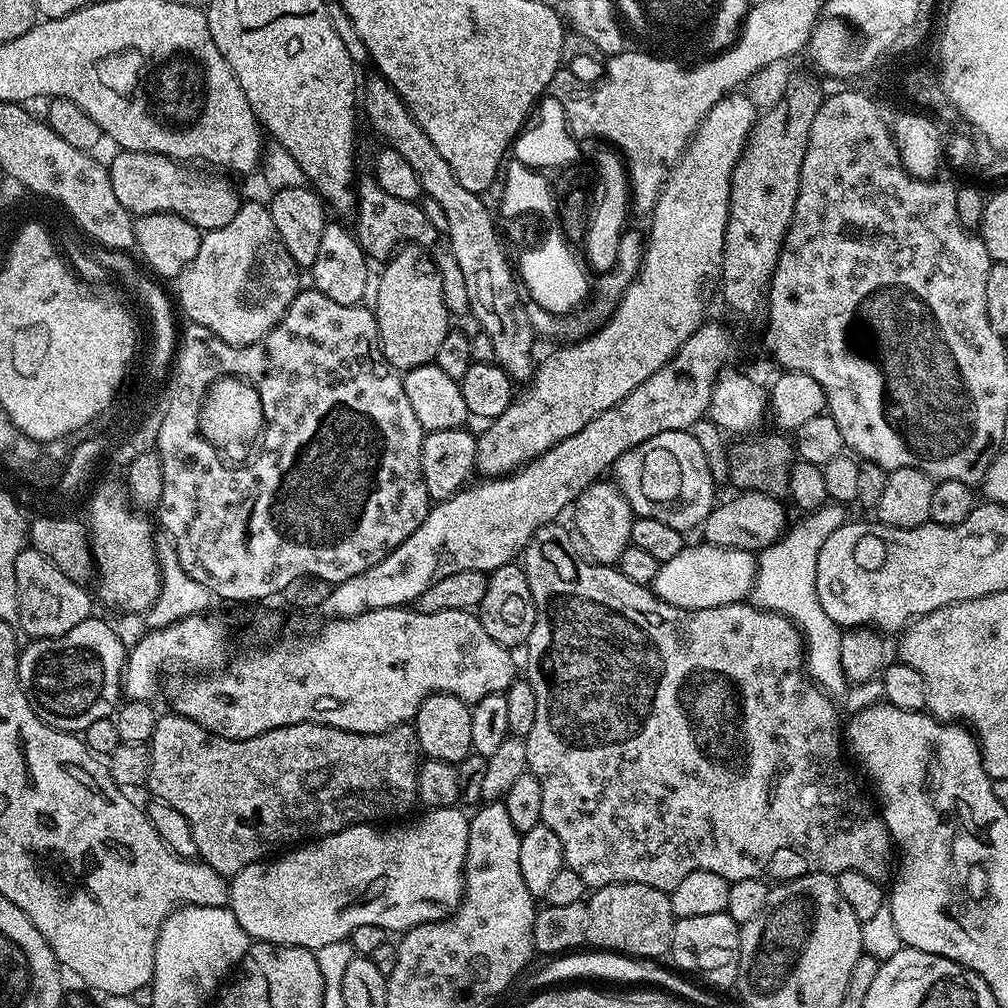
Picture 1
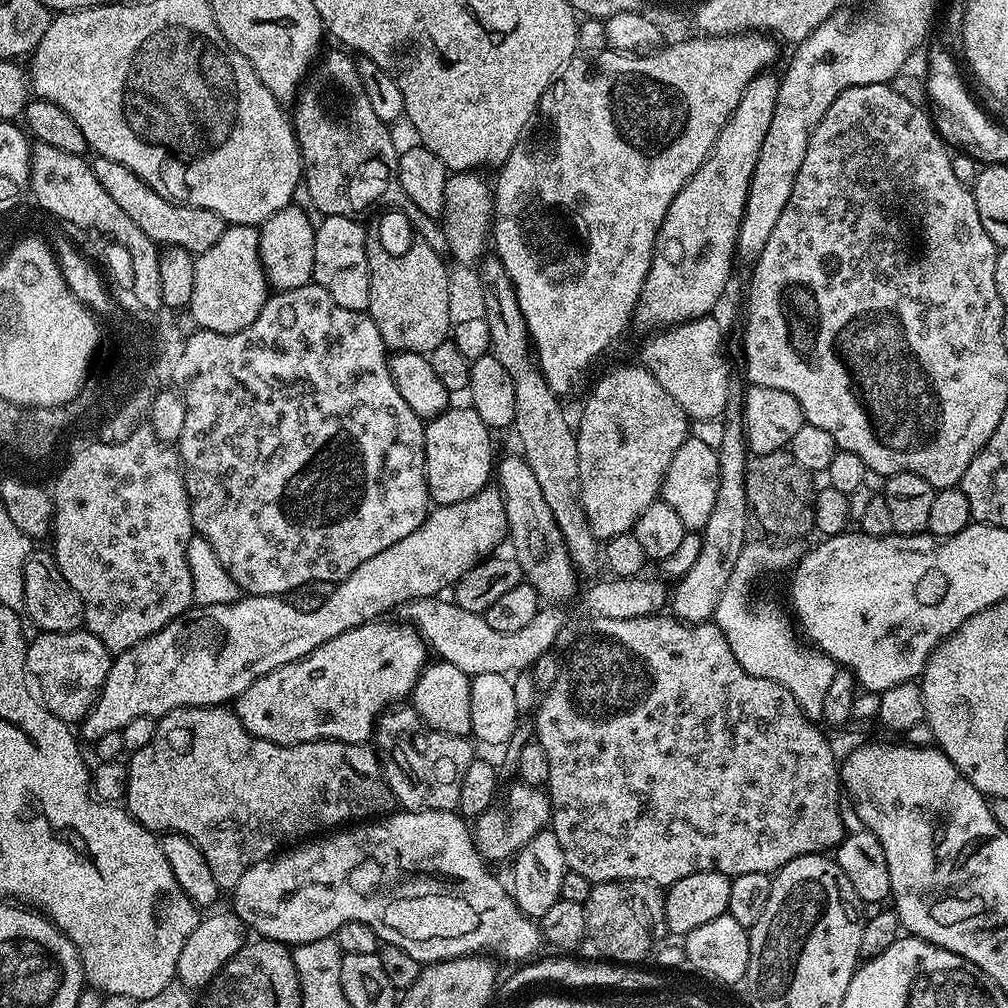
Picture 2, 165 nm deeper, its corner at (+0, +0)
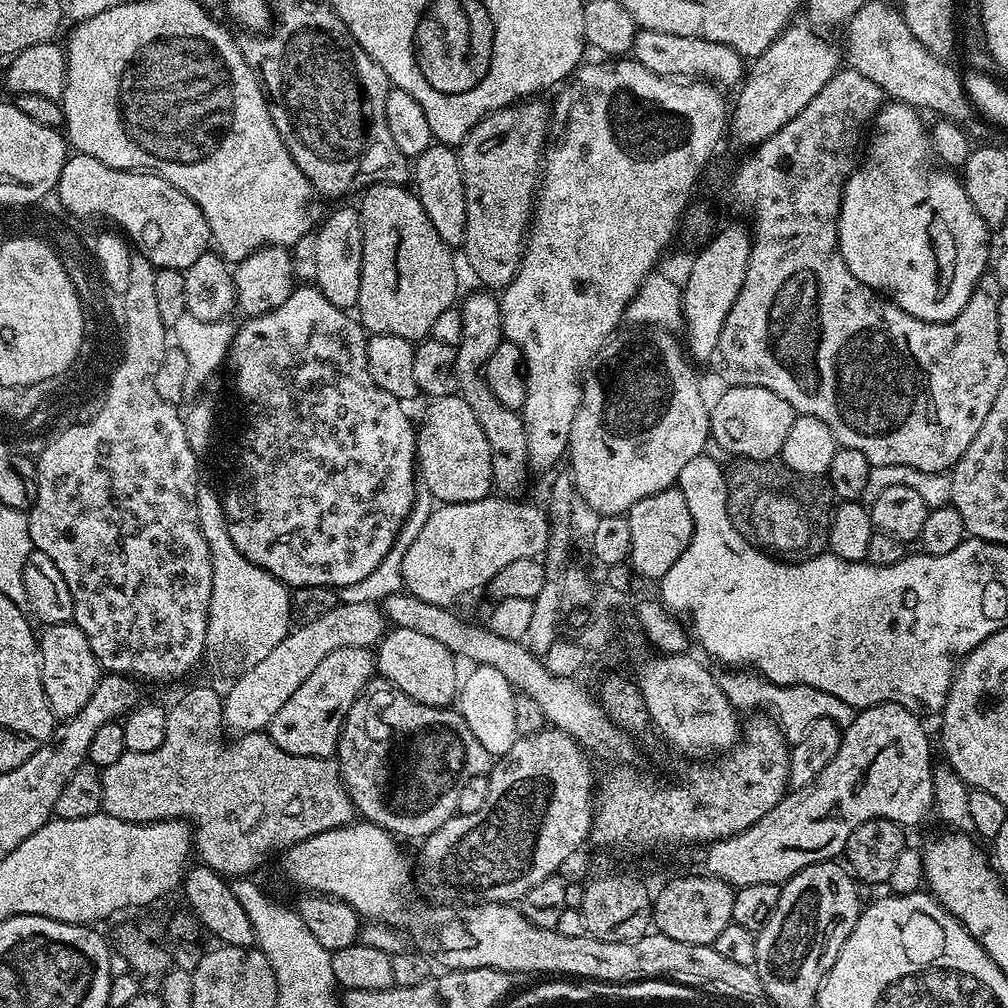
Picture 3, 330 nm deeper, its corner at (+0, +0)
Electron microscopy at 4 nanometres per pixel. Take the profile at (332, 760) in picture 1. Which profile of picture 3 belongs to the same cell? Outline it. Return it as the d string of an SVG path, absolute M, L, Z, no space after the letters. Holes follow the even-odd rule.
M192 688L189 692L184 692L168 708L168 717L166 718L166 738L162 738L162 746L158 750L150 750L146 754L125 751L114 766L106 766L102 769L100 777L102 778L102 809L109 816L122 818L122 822L134 822L135 824L153 824L159 820L183 820L187 822L192 830L195 855L215 872L220 873L225 878L244 878L260 864L260 859L267 852L279 853L281 850L287 850L310 838L314 834L322 834L331 828L342 828L349 823L354 816L354 805L352 795L348 793L348 788L344 784L344 776L340 772L340 765L335 759L326 756L299 756L290 754L282 750L273 742L267 731L245 732L237 735L234 740L227 744L224 741L221 719L221 697L216 697L216 692L212 688Z

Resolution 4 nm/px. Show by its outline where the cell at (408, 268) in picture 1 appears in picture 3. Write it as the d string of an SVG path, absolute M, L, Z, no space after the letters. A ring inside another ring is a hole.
M369 184L367 188L363 189L360 198L358 211L362 226L362 282L358 286L358 302L356 303L360 323L372 334L395 334L398 338L406 338L413 342L431 337L434 322L438 322L442 310L451 308L457 303L456 260L452 257L455 256L453 249L449 248L446 242L442 242L442 238L438 238L438 230L434 230L433 223L426 216L426 210L422 210L422 202L416 197L416 193L411 187L402 184Z

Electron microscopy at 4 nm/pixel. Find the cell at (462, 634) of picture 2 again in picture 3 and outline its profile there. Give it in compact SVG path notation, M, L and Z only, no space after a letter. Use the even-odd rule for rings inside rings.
M341 602L317 621L297 625L270 654L237 675L238 680L224 694L221 703L223 725L234 734L263 731L327 654L335 649L373 647L379 643L387 626L383 609L377 603Z

